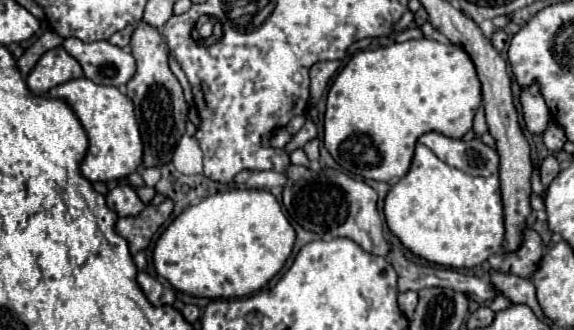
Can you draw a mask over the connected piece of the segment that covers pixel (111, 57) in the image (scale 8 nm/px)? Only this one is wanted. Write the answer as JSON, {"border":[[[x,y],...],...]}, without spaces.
{"border":[[[70,37],[64,39],[62,47],[70,51],[74,59],[78,59],[84,69],[84,77],[98,85],[124,85],[136,71],[134,57],[108,41],[82,43],[80,39]]]}

